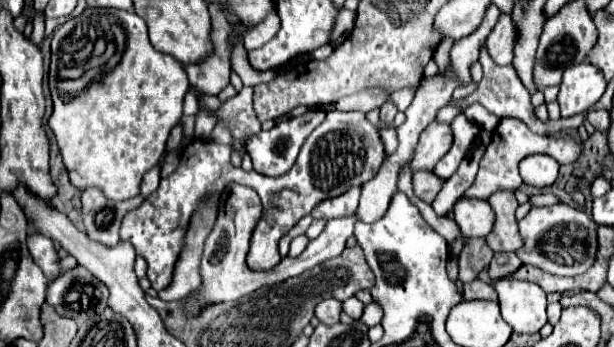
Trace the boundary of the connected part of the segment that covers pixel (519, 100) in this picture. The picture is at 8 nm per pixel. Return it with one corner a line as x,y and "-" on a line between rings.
481,45
481,51
479,51
479,63
483,65
483,79
481,79
481,83
477,85
477,89
475,89
469,97
465,97
465,99
461,99
461,101
451,101
451,105
465,109
465,107
471,105
471,103
481,103
481,105
483,105
489,113
493,113
495,117
499,117
499,119
503,119
503,117
515,117
515,119
521,119
525,125
531,127
533,133
541,133
541,135
547,135
547,133
559,133
559,131
563,131
563,129
577,127
579,123
585,121
587,115
575,115
575,117
569,117
569,119
547,121
547,123
539,121
539,119
535,117
535,111
533,111
533,105
531,105
531,93
525,91
525,85
521,83
521,79
517,79
517,71
513,71
513,65
507,65
507,67
497,65
497,63
489,57
485,45

